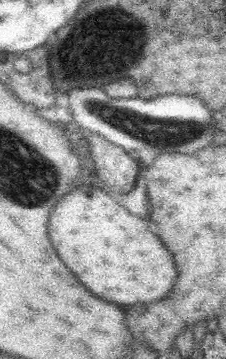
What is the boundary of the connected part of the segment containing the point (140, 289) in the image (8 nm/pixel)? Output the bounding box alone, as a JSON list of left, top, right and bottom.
[48,185,177,305]

